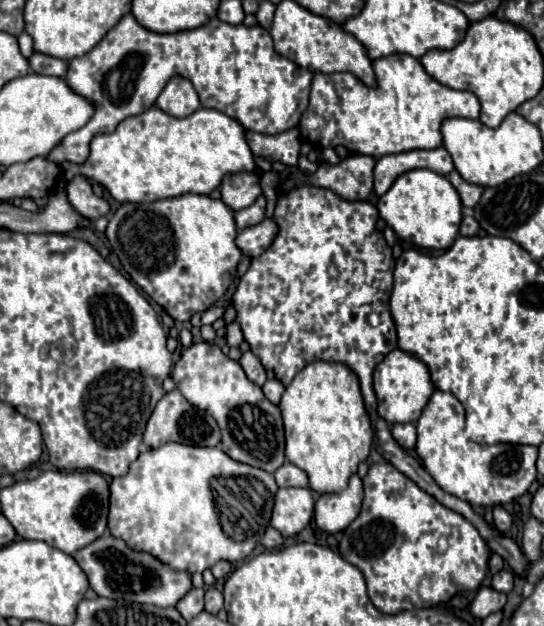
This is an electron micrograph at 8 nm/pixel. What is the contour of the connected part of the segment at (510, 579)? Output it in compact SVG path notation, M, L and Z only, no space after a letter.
M500 571L492 577L492 587L500 593L510 593L514 587L514 575L510 571Z

